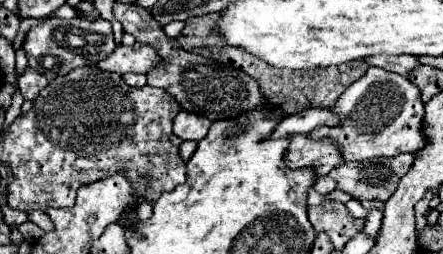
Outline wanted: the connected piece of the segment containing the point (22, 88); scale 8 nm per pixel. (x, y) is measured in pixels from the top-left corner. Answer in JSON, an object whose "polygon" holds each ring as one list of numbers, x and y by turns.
{"polygon":[[29,66,19,76,19,92,25,100,35,100,41,88,45,88,47,84,47,78,43,78,43,74,39,74,37,70,31,70]]}

